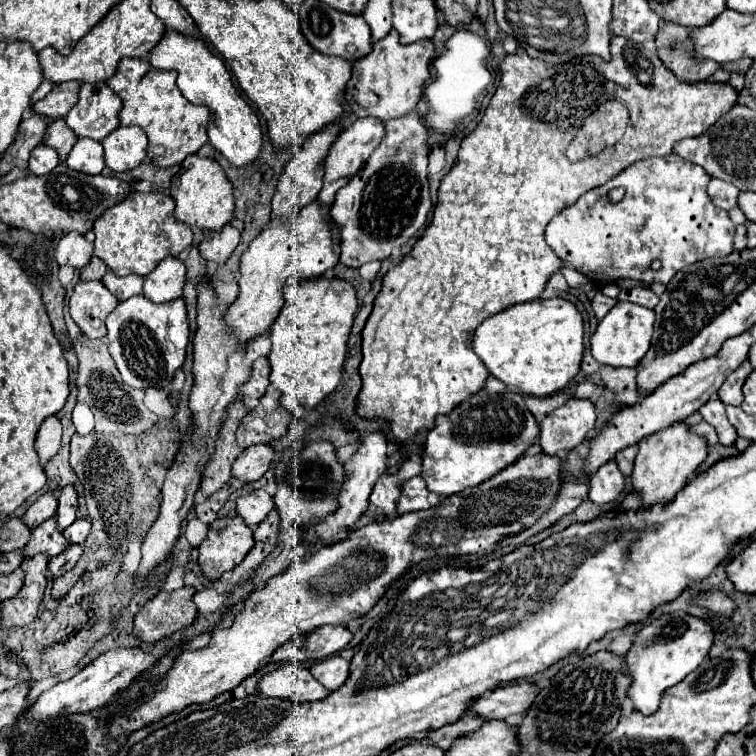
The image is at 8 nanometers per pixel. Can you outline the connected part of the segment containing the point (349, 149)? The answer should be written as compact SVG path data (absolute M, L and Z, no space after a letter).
M364 117L364 119L356 119L350 127L344 129L344 133L338 135L338 139L332 143L326 159L324 159L324 187L318 193L318 201L320 205L332 205L336 191L346 185L368 161L368 157L372 155L372 151L376 149L378 141L382 141L384 137L384 123L376 121L376 117Z

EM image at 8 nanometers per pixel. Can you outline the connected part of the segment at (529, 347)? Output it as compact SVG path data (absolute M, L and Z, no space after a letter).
M534 299L500 311L488 317L474 333L472 351L480 357L490 375L500 379L508 387L518 387L526 395L544 397L558 389L564 389L580 371L584 351L584 321L578 309L566 299Z

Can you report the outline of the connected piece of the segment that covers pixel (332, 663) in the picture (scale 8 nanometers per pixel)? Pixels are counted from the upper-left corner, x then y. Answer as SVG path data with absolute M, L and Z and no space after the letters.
M332 655L332 657L326 657L324 661L312 665L310 671L328 691L334 691L348 679L348 673L350 673L348 667L350 667L350 661L342 659L340 655Z

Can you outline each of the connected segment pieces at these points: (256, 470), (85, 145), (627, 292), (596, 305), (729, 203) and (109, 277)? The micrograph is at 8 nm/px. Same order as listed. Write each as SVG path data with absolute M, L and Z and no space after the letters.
M252 445L238 455L238 459L232 463L232 477L240 479L242 483L252 483L260 479L272 461L274 449L270 445Z
M78 139L74 149L70 151L66 165L74 171L82 171L88 175L96 175L104 169L104 153L102 153L102 143L92 141L92 139Z
M632 287L632 289L622 289L618 295L620 301L630 301L648 309L654 309L658 303L658 295L652 289L644 289L644 287Z
M598 291L598 293L594 295L594 299L592 299L592 309L594 309L594 313L596 313L598 319L602 319L614 305L616 305L616 299L604 297L600 291Z
M712 179L710 185L708 185L708 195L712 197L712 203L720 209L726 209L730 211L732 207L736 207L738 203L738 195L740 195L740 189L728 185L726 181L720 181L720 179Z
M106 273L102 283L104 287L116 295L118 301L126 301L134 295L140 295L142 293L142 277L136 277L136 275L128 275L128 277L114 277L114 273Z

